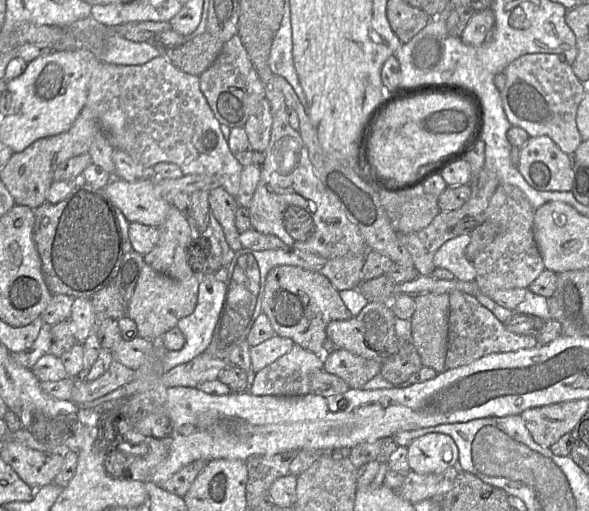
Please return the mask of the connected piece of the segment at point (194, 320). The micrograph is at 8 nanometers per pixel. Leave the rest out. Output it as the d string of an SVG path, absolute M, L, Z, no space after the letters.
M214 274L200 277L198 299L195 309L177 323L185 336L185 345L180 350L166 351L163 358L164 373L188 362L205 352L221 313L226 293L226 283L218 281Z

